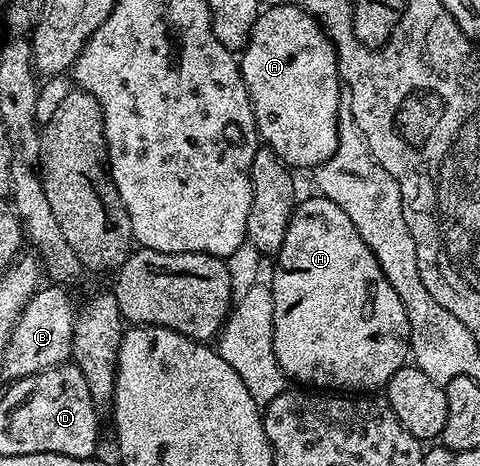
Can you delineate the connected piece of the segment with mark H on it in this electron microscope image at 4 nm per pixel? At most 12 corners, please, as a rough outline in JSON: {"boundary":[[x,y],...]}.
{"boundary":[[301,198],[270,278],[289,380],[372,393],[408,314],[354,221]]}

